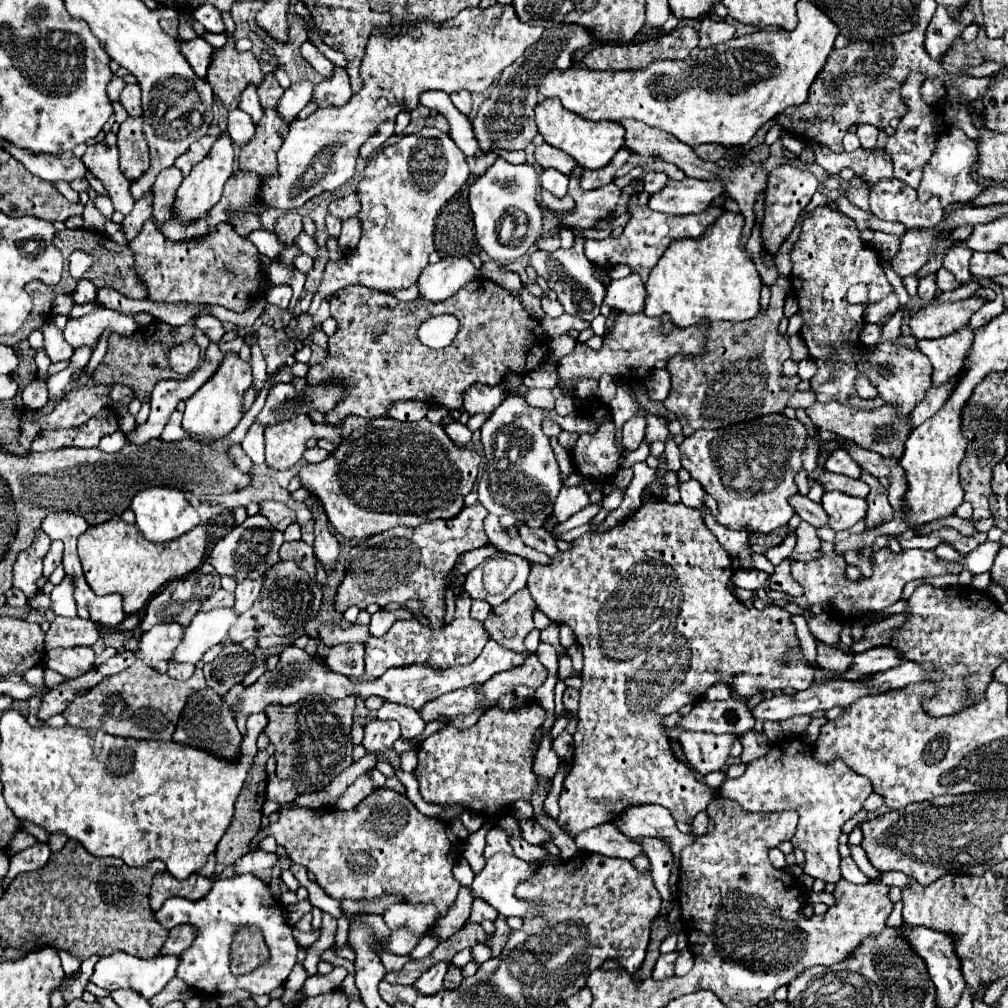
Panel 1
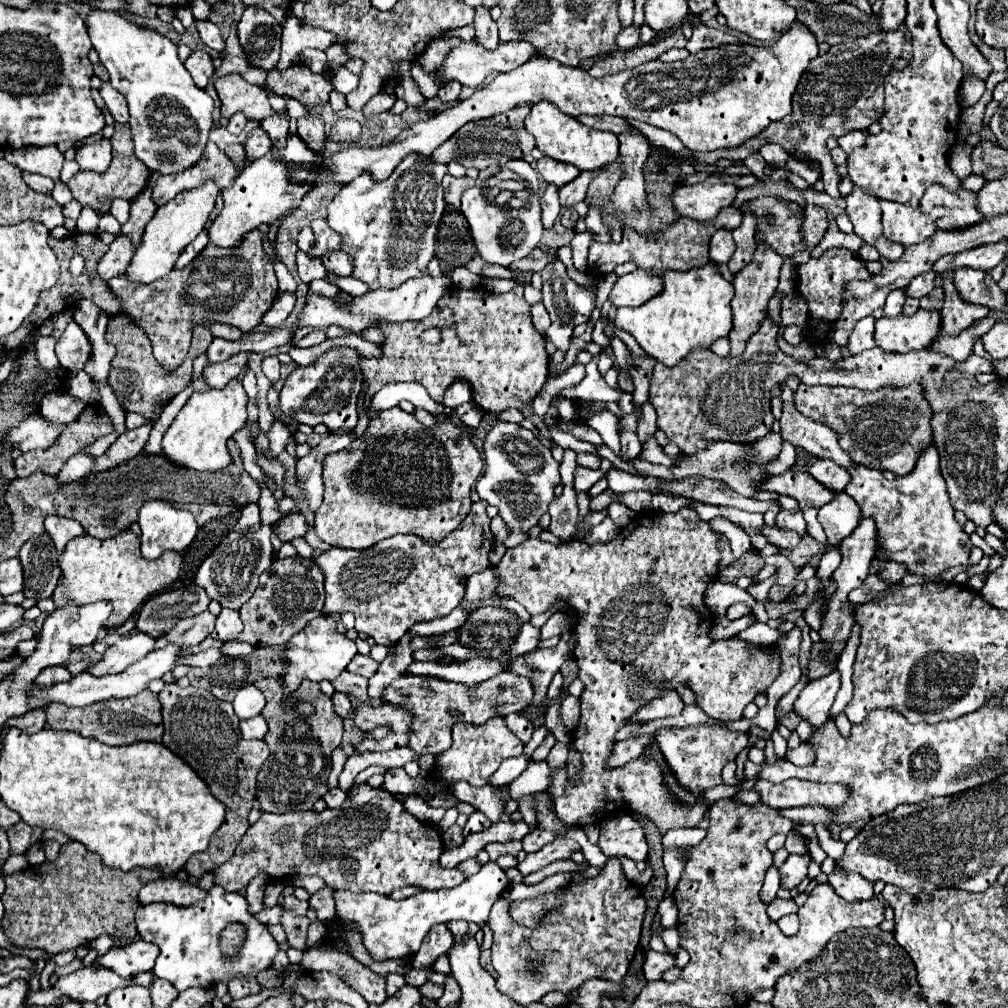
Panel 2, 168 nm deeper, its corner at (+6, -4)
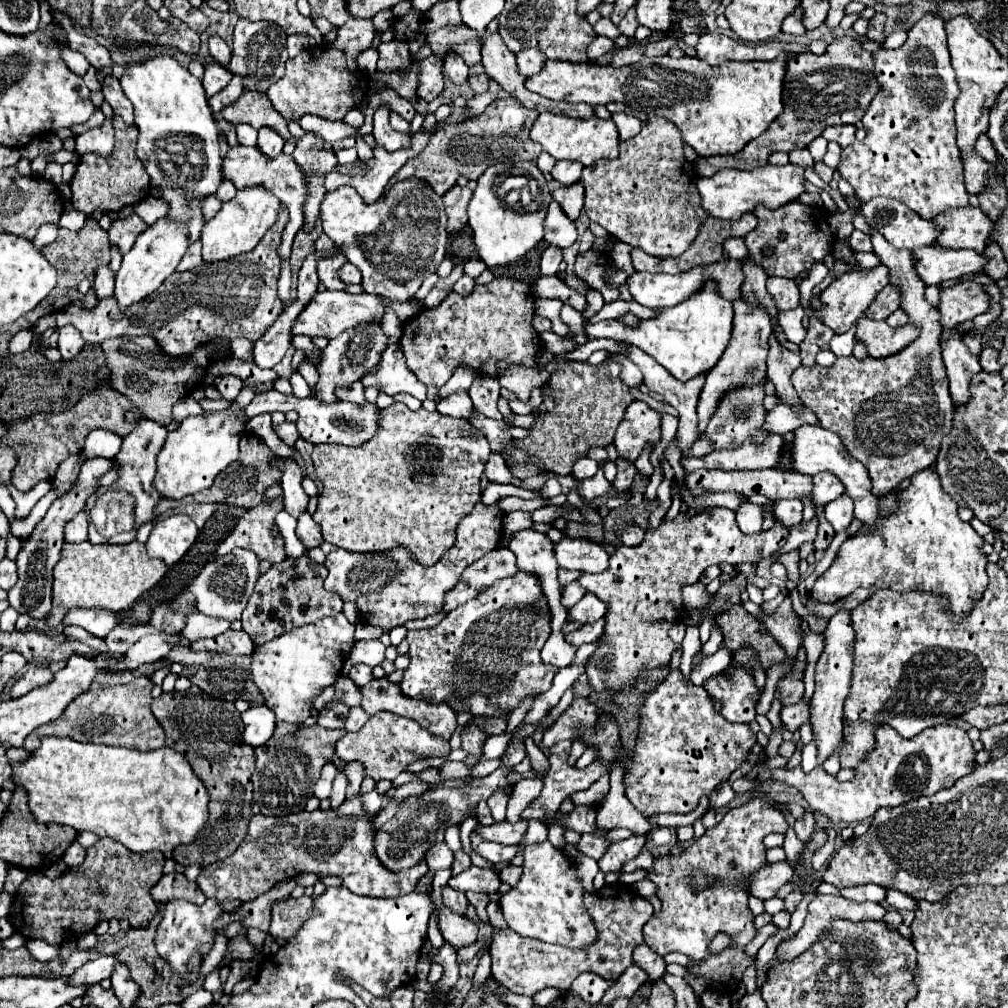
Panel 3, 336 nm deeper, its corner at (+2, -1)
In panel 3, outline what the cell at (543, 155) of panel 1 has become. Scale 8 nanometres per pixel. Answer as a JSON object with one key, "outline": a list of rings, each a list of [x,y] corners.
{"outline":[[[556,161],[554,169],[550,173],[562,185],[572,185],[572,183],[580,181],[582,169],[584,169],[584,165],[578,163],[578,161]]]}

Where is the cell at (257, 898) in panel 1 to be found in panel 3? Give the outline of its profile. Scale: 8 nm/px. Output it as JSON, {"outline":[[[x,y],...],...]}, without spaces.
{"outline":[[[208,899],[204,905],[194,905],[188,901],[166,901],[166,903],[158,903],[156,913],[162,915],[162,921],[158,923],[156,929],[156,951],[158,955],[174,969],[174,973],[178,977],[186,977],[188,973],[188,965],[190,965],[190,957],[194,953],[200,955],[200,959],[206,959],[208,953],[214,947],[214,921],[218,921],[218,917],[222,917],[224,909],[220,903],[214,903],[212,899]]]}

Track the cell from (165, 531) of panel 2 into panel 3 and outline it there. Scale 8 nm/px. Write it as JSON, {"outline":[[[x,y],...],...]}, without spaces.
{"outline":[[[170,515],[154,523],[154,529],[146,541],[146,551],[150,557],[174,565],[192,547],[198,537],[198,527],[188,515]]]}

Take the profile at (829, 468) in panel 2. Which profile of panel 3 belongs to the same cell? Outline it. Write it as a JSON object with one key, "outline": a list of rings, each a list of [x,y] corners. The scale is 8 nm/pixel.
{"outline":[[[818,473],[818,475],[814,475],[812,493],[814,493],[814,503],[826,505],[826,503],[838,499],[844,493],[844,489],[842,489],[842,483],[836,477],[832,477],[832,473]]]}

